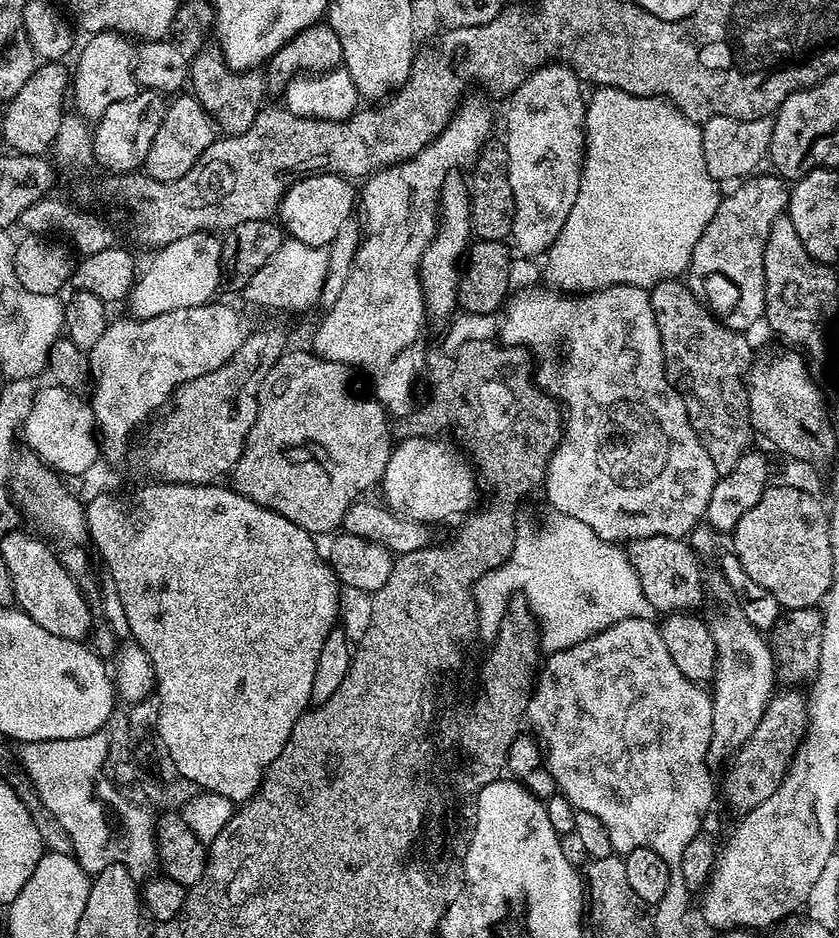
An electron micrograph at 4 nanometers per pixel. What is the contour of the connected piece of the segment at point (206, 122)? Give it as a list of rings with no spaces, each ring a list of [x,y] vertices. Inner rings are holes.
[[[180,94],[169,103],[166,118],[154,136],[154,146],[146,158],[143,171],[154,180],[170,182],[182,178],[198,162],[200,155],[218,139],[218,125],[208,111],[191,94]]]

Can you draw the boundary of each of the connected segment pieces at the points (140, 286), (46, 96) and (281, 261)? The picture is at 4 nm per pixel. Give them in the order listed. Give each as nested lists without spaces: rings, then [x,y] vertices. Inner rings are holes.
[[[208,232],[186,235],[159,249],[148,268],[137,277],[129,292],[128,306],[137,319],[145,320],[169,313],[170,310],[190,309],[209,303],[222,280],[221,239]]]
[[[44,62],[33,70],[16,97],[7,101],[4,112],[4,140],[13,153],[44,156],[55,145],[62,118],[66,115],[64,95],[70,92],[70,72],[60,62]]]
[[[286,238],[274,253],[274,258],[250,278],[242,290],[245,300],[260,308],[277,308],[280,312],[304,312],[307,308],[317,307],[323,294],[323,284],[328,272],[328,253],[325,249],[306,246]]]

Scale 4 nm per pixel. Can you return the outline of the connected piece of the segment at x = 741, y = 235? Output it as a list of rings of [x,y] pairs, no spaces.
[[[779,175],[748,178],[732,193],[725,195],[720,201],[714,218],[702,230],[702,238],[694,246],[694,254],[686,265],[686,283],[688,289],[697,298],[703,300],[708,311],[720,320],[727,328],[736,332],[747,333],[756,323],[761,323],[764,315],[764,251],[766,238],[770,238],[770,226],[778,217],[785,215],[788,207],[789,185]]]

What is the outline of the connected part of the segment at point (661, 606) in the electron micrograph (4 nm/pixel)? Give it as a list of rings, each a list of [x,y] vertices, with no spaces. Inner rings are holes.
[[[643,536],[627,545],[628,561],[638,574],[638,582],[642,586],[642,594],[646,594],[646,602],[650,602],[653,610],[660,614],[688,614],[706,600],[706,576],[700,573],[697,553],[692,551],[691,543],[675,536]]]

